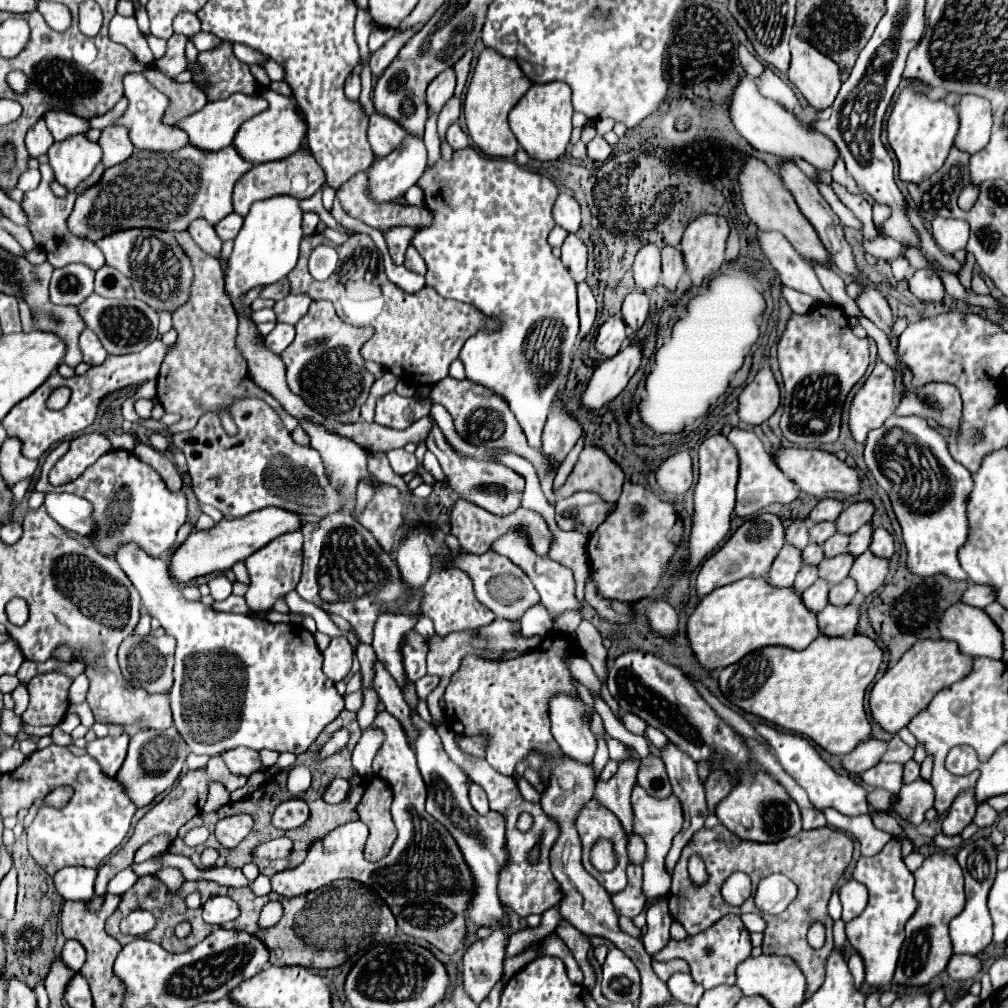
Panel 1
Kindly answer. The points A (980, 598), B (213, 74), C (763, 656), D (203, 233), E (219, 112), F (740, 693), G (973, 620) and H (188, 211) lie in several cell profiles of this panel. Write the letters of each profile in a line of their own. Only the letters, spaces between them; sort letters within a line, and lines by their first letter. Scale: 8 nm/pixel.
A
B
C F
D
E
G
H

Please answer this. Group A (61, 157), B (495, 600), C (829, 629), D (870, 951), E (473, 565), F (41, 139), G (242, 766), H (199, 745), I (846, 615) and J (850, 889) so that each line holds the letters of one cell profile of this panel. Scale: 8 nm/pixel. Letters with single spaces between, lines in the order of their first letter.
A
B E
C I
D
F
G
H
J

